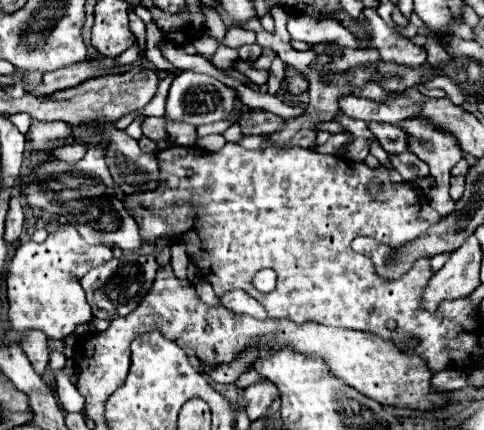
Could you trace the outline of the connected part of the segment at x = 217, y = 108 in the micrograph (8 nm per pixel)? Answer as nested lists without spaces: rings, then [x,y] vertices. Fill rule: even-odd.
[[[184,70],[182,74],[178,74],[170,86],[168,92],[168,100],[166,100],[166,114],[160,118],[146,118],[142,122],[142,132],[144,136],[148,136],[154,142],[160,140],[168,140],[166,134],[166,122],[186,122],[192,126],[202,126],[202,124],[212,124],[218,120],[228,118],[228,114],[234,108],[234,100],[236,100],[236,90],[222,84],[220,80],[208,76],[208,74],[196,74],[190,70]]]

